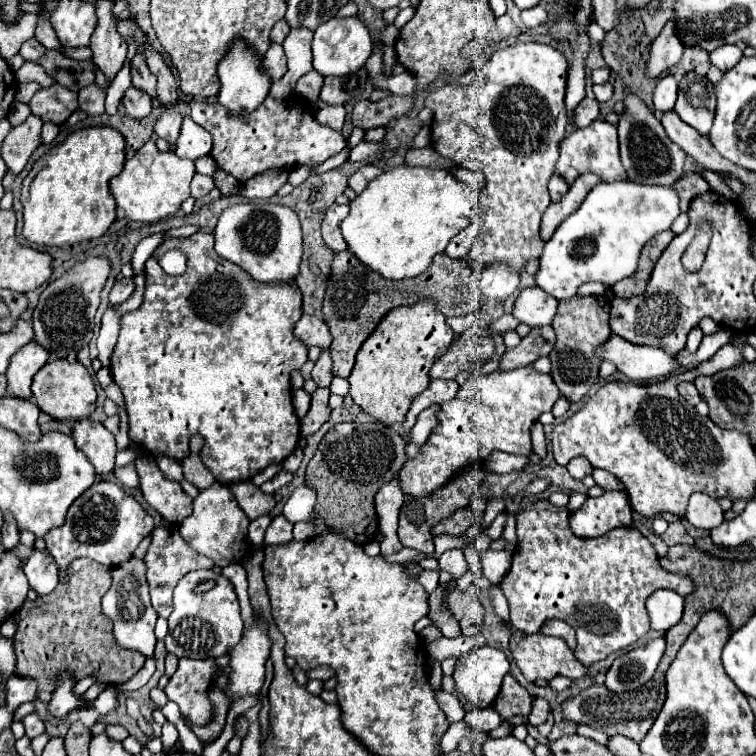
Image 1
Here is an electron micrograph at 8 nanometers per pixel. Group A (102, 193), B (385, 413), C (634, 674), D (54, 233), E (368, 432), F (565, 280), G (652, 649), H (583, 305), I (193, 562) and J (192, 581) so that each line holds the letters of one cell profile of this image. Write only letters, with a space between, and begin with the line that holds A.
A D
B
C G
E
F
H
I
J

